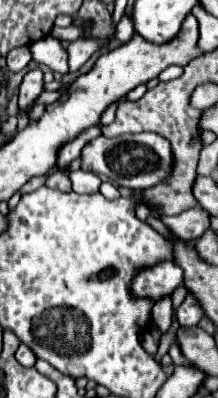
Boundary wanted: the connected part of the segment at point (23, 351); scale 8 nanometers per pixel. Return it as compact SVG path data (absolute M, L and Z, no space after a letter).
M20 345L18 347L18 351L16 351L16 359L18 359L18 363L20 365L24 365L24 367L34 367L34 363L36 363L36 355L30 351L30 347L28 345Z

